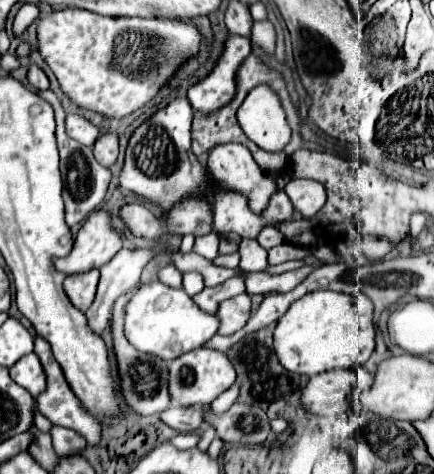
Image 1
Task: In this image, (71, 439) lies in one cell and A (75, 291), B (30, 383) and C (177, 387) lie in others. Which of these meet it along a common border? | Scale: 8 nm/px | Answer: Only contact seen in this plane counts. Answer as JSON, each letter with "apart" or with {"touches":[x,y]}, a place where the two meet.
{"A":"apart","B":"apart","C":"apart"}

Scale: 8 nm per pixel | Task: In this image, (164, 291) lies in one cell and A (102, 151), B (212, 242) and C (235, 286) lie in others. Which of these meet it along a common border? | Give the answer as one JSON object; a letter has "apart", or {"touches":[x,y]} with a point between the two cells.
{"A":"apart","B":"apart","C":{"touches":[201,308]}}

